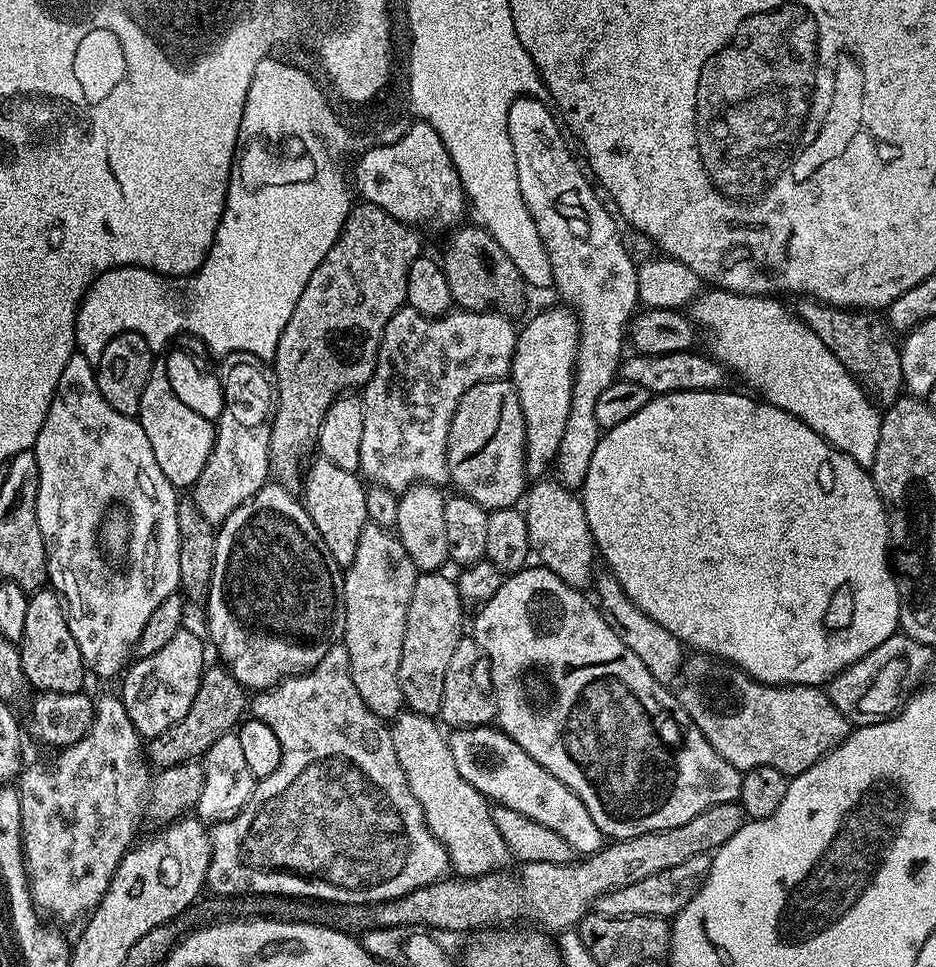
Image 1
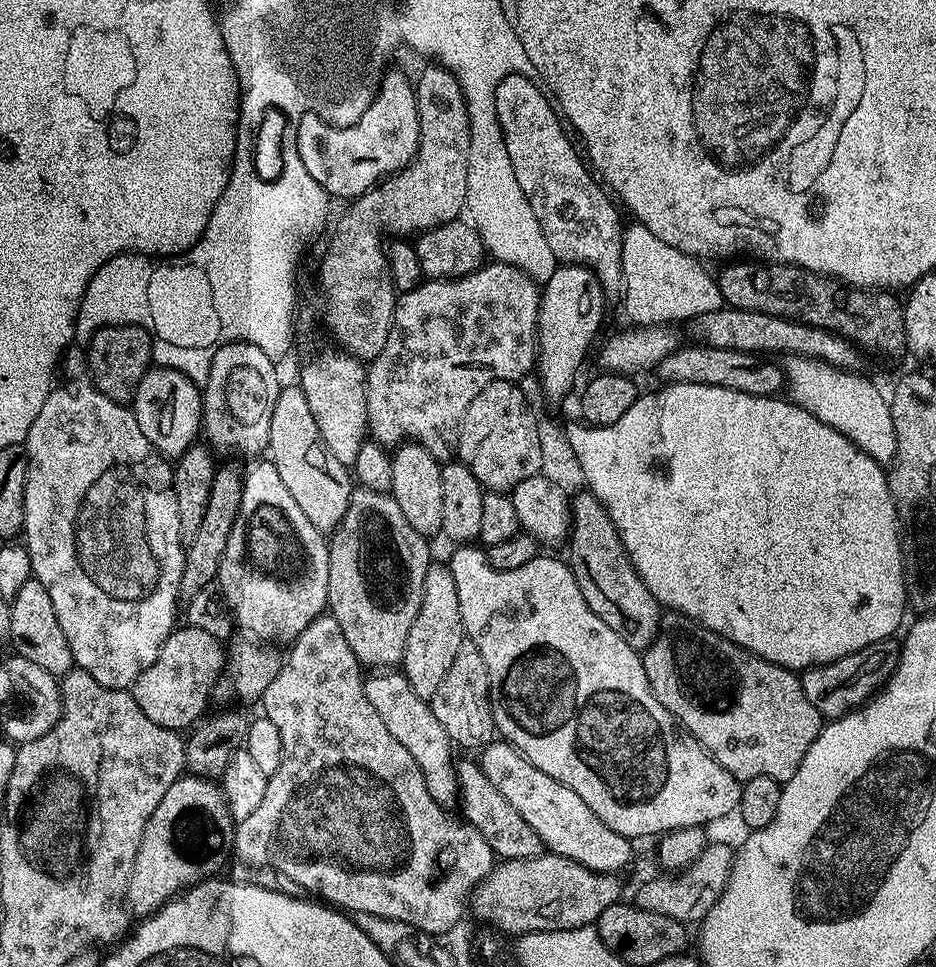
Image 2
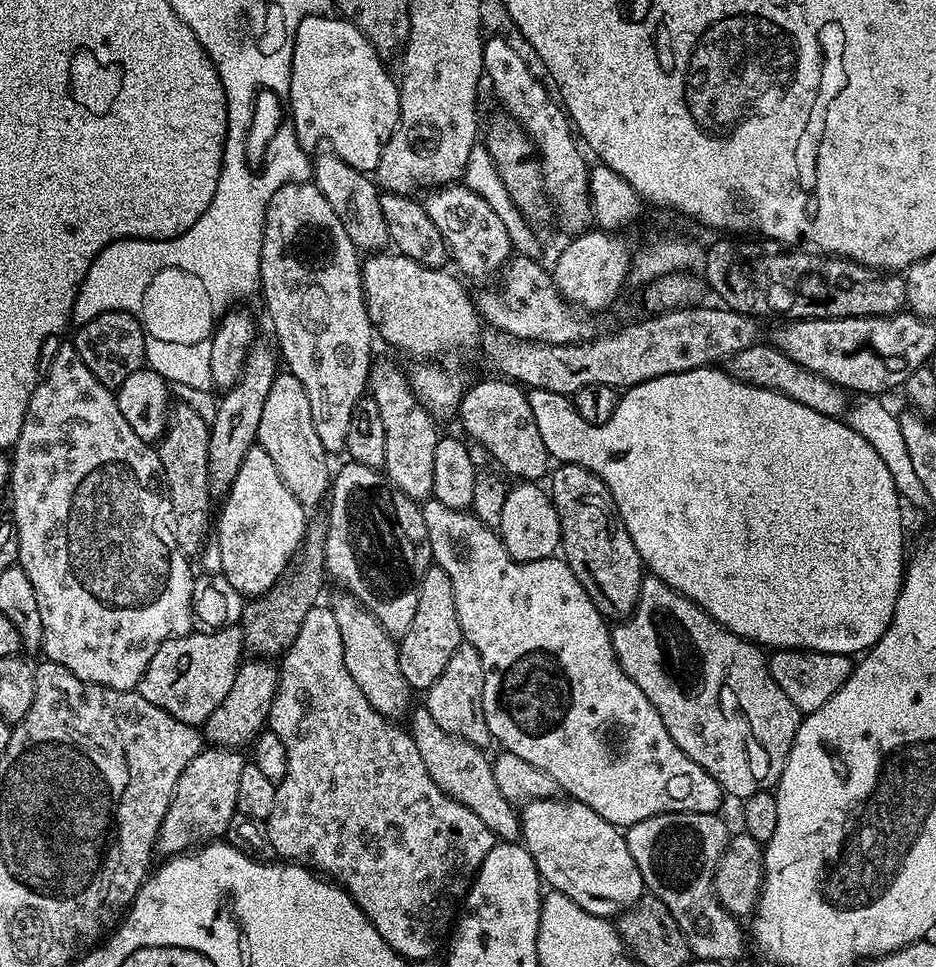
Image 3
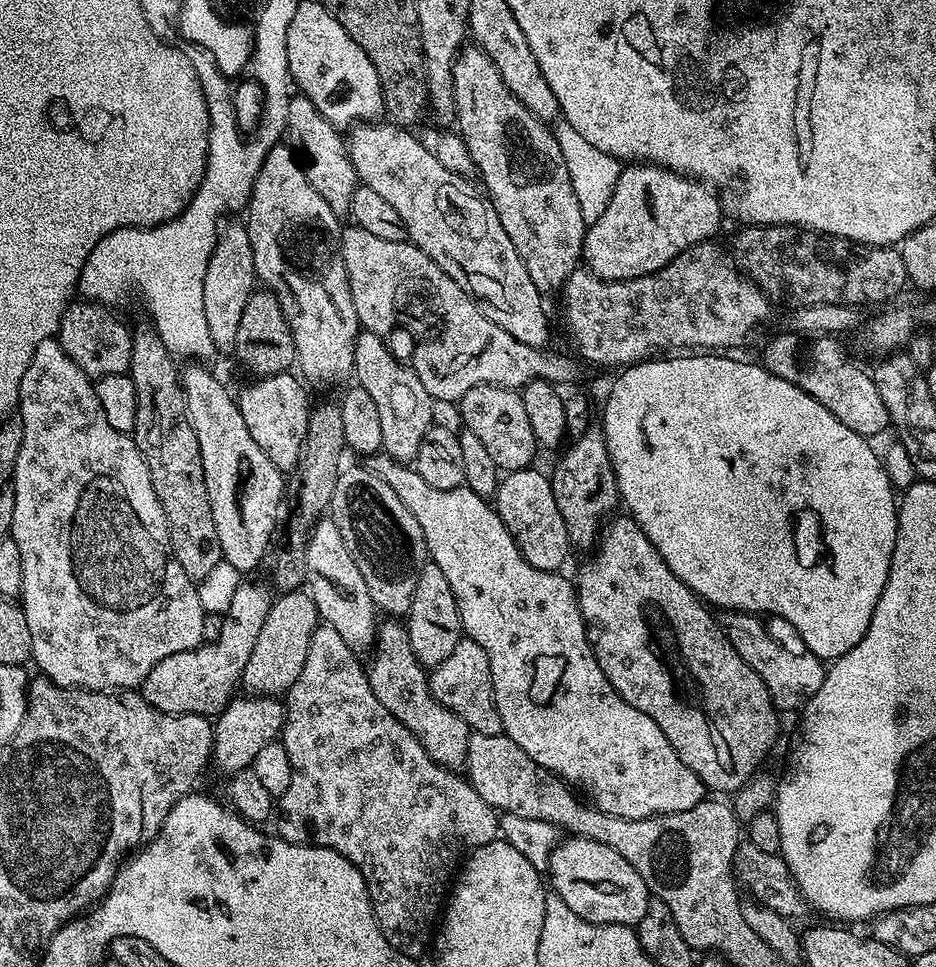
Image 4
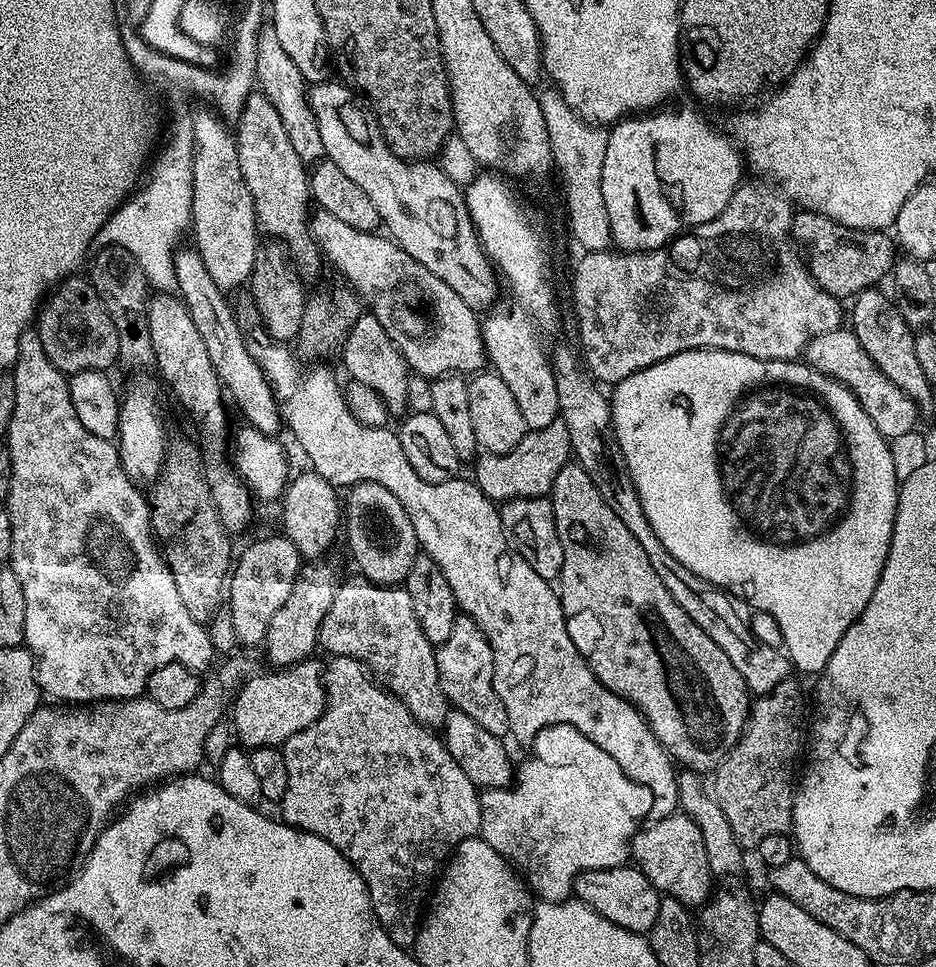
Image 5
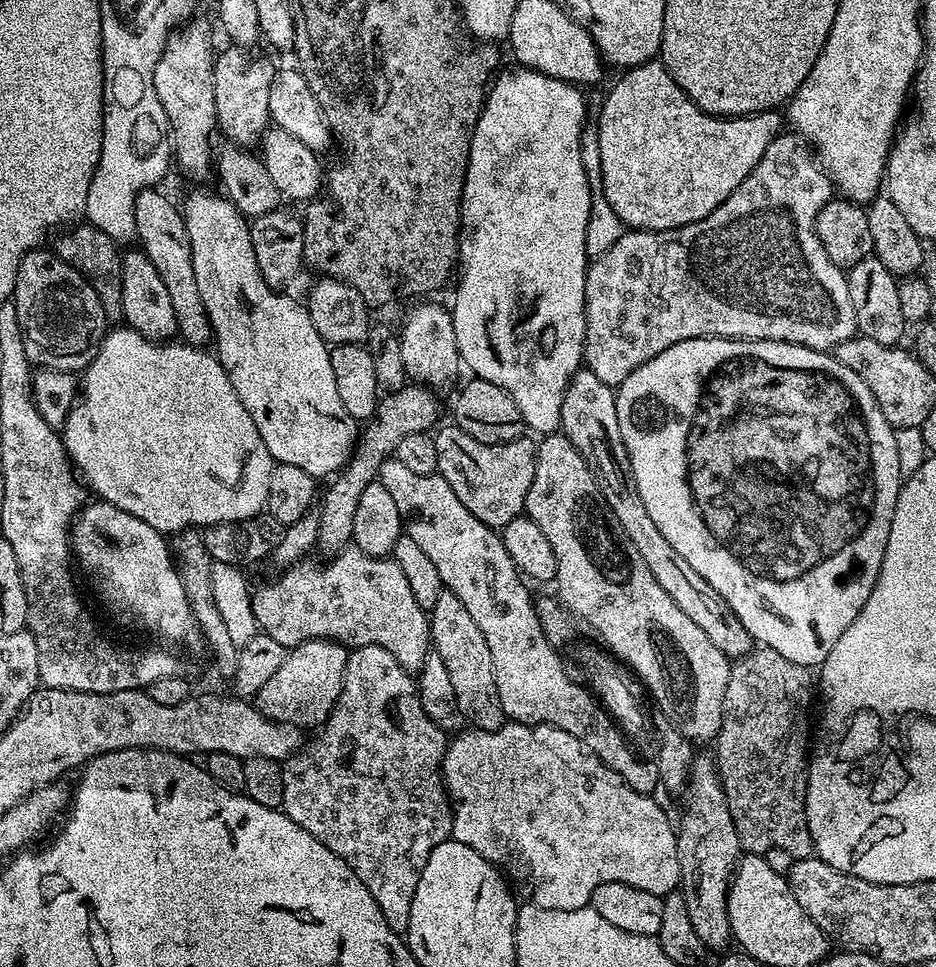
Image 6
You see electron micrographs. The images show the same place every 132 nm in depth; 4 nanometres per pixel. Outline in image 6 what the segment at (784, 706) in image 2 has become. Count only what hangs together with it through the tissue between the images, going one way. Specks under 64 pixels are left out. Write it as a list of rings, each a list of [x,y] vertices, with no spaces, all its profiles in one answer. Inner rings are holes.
[[[563,434],[545,435],[543,439],[536,444],[534,482],[530,482],[530,492],[526,494],[524,512],[537,524],[538,530],[542,530],[542,534],[546,534],[546,539],[550,541],[550,546],[554,550],[554,558],[556,559],[556,579],[554,581],[554,587],[556,587],[556,589],[554,589],[554,592],[565,609],[567,609],[575,619],[577,616],[582,623],[589,624],[589,626],[600,635],[600,637],[598,637],[599,643],[603,645],[607,651],[611,652],[621,664],[627,664],[628,667],[632,669],[632,675],[644,685],[651,703],[655,705],[659,712],[666,714],[666,718],[670,718],[672,725],[674,725],[685,738],[693,742],[699,742],[699,740],[708,740],[708,742],[715,741],[717,734],[720,732],[720,727],[722,726],[724,699],[726,698],[726,682],[730,678],[729,657],[724,656],[722,650],[718,650],[718,646],[714,646],[714,642],[710,642],[710,638],[706,638],[705,632],[703,632],[699,626],[694,626],[694,621],[675,604],[674,598],[670,598],[670,594],[666,594],[666,590],[662,590],[662,586],[658,586],[654,574],[650,574],[650,570],[646,567],[646,562],[642,562],[642,554],[638,554],[634,542],[630,542],[630,538],[626,538],[622,526],[618,526],[618,518],[614,518],[610,506],[606,506],[606,502],[594,482],[594,474],[590,474],[590,466],[586,466],[582,454],[578,454],[578,450],[574,450],[574,442],[570,442]]]

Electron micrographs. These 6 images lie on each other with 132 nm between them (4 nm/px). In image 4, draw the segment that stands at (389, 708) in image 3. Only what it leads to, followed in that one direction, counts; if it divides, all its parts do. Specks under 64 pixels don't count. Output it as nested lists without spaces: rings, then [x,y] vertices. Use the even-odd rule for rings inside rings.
[[[330,518],[317,520],[308,539],[306,591],[312,597],[321,621],[334,626],[352,652],[364,654],[375,645],[378,609],[370,598],[370,590],[366,590],[366,578],[362,578],[358,562],[354,562],[350,550],[346,550],[346,542],[342,542],[342,534]]]

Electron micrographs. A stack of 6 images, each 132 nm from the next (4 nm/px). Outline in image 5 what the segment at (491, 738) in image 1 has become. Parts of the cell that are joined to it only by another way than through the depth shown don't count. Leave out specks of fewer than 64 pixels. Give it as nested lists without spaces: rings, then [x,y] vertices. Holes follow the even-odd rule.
[[[621,866],[582,873],[576,879],[574,896],[586,906],[593,908],[600,916],[605,916],[610,922],[614,922],[614,926],[647,934],[654,926],[654,918],[658,918],[661,893],[656,891],[656,887],[647,880],[639,868]]]

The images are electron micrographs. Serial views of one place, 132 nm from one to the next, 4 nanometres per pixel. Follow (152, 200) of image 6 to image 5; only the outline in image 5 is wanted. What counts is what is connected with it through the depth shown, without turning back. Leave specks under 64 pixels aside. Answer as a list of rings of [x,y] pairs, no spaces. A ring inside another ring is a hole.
[[[177,247],[174,253],[174,278],[176,279],[175,291],[183,300],[186,310],[190,310],[190,318],[194,318],[194,326],[198,334],[202,334],[202,342],[206,342],[206,354],[210,354],[210,362],[214,362],[214,370],[218,374],[221,385],[226,389],[227,395],[236,403],[236,408],[245,416],[247,427],[257,428],[262,434],[276,436],[279,428],[282,428],[280,419],[280,405],[276,403],[276,395],[272,393],[270,382],[264,377],[264,372],[258,366],[258,362],[252,357],[252,349],[240,337],[240,326],[236,322],[236,316],[232,308],[227,304],[226,293],[217,286],[214,278],[210,278],[210,270],[206,270],[206,262],[202,262],[200,253],[195,247]]]

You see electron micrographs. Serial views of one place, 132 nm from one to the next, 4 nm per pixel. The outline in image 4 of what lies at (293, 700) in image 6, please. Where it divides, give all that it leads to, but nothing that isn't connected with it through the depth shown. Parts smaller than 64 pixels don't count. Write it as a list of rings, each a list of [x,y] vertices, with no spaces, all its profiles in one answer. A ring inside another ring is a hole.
[[[243,695],[233,698],[214,720],[211,763],[217,764],[225,774],[239,772],[241,768],[251,768],[258,750],[277,739],[284,726],[284,706],[277,697]]]

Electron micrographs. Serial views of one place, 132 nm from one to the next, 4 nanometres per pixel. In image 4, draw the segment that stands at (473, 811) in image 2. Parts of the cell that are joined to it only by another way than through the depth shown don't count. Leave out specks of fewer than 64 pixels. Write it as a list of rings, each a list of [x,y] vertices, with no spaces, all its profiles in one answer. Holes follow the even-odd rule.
[[[384,618],[379,621],[376,642],[370,652],[371,656],[372,661],[369,664],[367,661],[366,671],[370,690],[374,690],[374,698],[378,698],[378,702],[382,702],[382,706],[386,706],[386,710],[390,710],[390,714],[394,714],[394,718],[398,718],[398,722],[402,722],[402,726],[406,726],[406,730],[410,730],[410,734],[414,734],[418,738],[422,750],[426,750],[426,754],[430,754],[430,758],[435,764],[449,770],[463,769],[470,735],[469,726],[466,722],[462,722],[462,718],[458,718],[458,714],[454,714],[454,710],[446,710],[446,706],[442,706],[442,702],[438,702],[434,698],[428,685],[428,672],[424,665],[418,662],[418,658],[410,646],[410,634],[407,627],[399,619]]]

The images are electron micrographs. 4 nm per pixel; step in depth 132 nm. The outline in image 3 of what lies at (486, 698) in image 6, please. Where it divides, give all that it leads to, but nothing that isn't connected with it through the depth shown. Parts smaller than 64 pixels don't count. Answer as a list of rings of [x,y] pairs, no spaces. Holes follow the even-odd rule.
[[[462,642],[450,662],[446,662],[446,670],[438,674],[438,682],[431,684],[426,690],[428,696],[422,700],[423,707],[430,710],[434,722],[442,726],[442,730],[450,730],[458,738],[470,742],[474,746],[487,749],[493,743],[490,726],[486,726],[486,714],[482,710],[482,686],[484,685],[484,671],[482,658],[474,646]]]

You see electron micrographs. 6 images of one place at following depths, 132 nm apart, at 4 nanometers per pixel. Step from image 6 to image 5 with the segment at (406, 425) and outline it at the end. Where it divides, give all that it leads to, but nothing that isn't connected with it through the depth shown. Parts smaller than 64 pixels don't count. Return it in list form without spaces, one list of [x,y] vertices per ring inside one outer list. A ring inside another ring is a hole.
[[[308,562],[301,567],[300,574],[294,582],[294,590],[290,590],[286,602],[282,602],[278,614],[270,618],[270,626],[264,635],[262,651],[268,655],[273,669],[288,668],[309,659],[312,651],[317,651],[320,643],[320,627],[322,618],[326,618],[326,610],[330,610],[330,602],[334,602],[334,594],[338,587],[336,568],[324,562]]]

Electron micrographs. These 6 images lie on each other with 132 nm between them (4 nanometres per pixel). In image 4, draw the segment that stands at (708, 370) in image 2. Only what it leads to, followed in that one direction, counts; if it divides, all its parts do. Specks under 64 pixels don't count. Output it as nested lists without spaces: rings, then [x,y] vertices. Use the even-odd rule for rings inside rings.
[[[781,332],[781,336],[774,337],[764,348],[762,366],[767,372],[786,378],[798,390],[810,394],[810,398],[822,402],[842,426],[850,426],[859,436],[873,438],[879,432],[889,431],[890,417],[882,394],[878,394],[878,386],[865,369],[863,372],[848,357],[835,335],[801,336],[799,332]]]

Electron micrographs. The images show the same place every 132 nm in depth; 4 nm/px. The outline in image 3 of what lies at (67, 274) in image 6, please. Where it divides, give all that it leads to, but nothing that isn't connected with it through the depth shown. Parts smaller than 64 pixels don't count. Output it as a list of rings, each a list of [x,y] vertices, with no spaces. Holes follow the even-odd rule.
[[[100,312],[90,322],[79,325],[75,332],[70,343],[78,350],[82,362],[86,362],[90,374],[94,374],[94,378],[106,387],[113,390],[120,388],[134,370],[145,367],[144,327],[129,312]]]

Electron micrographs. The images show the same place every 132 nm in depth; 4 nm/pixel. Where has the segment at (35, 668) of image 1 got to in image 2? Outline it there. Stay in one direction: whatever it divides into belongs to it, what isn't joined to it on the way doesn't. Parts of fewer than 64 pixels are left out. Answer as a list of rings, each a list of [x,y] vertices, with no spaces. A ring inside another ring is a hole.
[[[35,578],[30,579],[10,603],[10,644],[16,647],[13,648],[15,655],[30,659],[57,678],[66,675],[74,667],[70,642],[66,642],[66,634],[58,626],[58,614],[54,614],[54,602],[50,602],[46,586]]]

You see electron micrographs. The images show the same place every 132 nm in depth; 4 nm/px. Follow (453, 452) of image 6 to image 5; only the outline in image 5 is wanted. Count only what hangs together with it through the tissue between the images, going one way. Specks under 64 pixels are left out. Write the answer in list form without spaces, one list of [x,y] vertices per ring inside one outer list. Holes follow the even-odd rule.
[[[556,419],[550,426],[529,430],[522,442],[518,442],[518,446],[506,454],[484,452],[477,455],[474,460],[474,483],[494,502],[530,496],[547,497],[551,493],[554,478],[558,478],[558,470],[562,470],[562,466],[566,466],[572,459],[570,430],[563,420]]]

